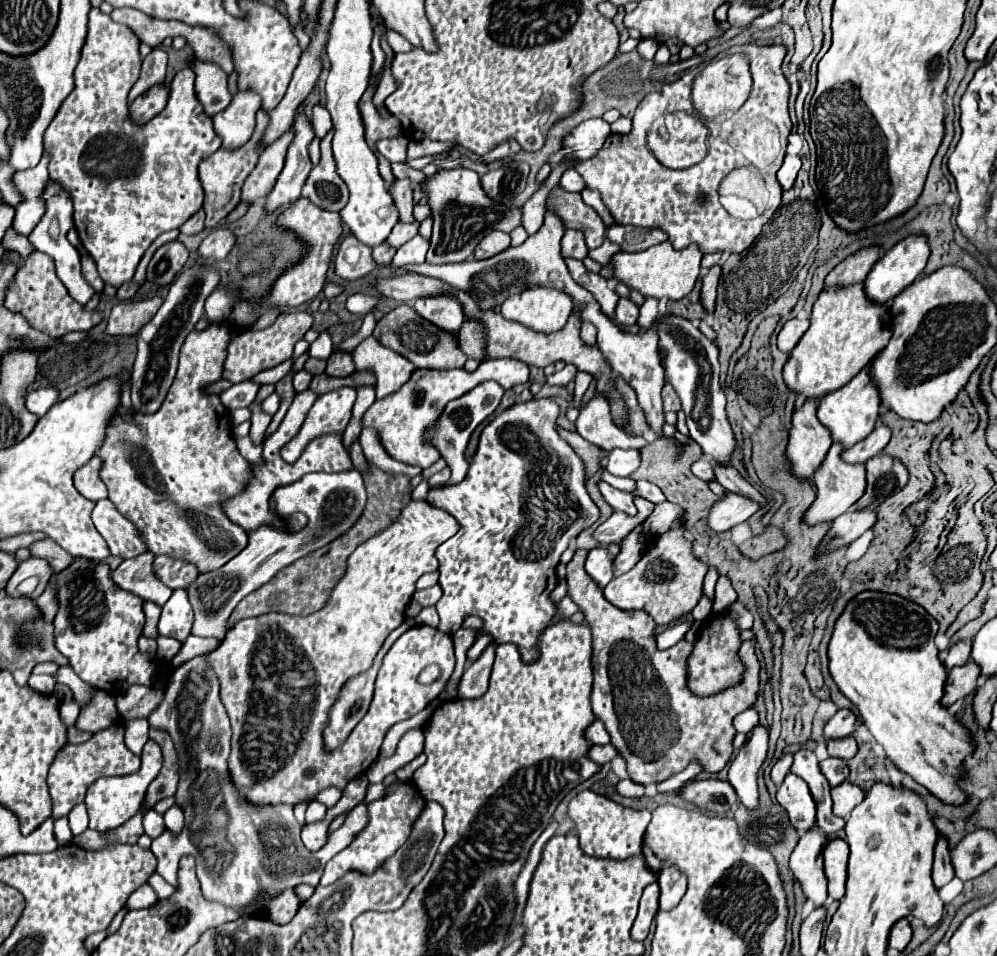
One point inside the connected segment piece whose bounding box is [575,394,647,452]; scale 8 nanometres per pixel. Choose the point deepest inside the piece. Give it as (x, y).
(594, 423)

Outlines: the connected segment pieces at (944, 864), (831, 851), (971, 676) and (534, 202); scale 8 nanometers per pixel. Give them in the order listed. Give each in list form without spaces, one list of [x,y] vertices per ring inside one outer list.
[[[939,836],[937,846],[935,846],[935,862],[933,862],[933,882],[935,888],[945,886],[947,882],[953,880],[953,866],[951,866],[951,858],[949,858],[949,848],[947,848],[947,840],[943,836]]]
[[[841,838],[829,840],[823,856],[825,856],[825,876],[829,880],[829,896],[831,900],[841,900],[845,896],[849,846]]]
[[[969,660],[963,666],[955,666],[949,672],[949,680],[945,686],[945,696],[943,696],[943,706],[951,706],[959,698],[965,698],[973,690],[977,690],[979,674],[981,674],[981,670],[973,660]]]
[[[565,160],[565,162],[561,162],[559,166],[555,166],[555,168],[551,170],[549,178],[541,184],[541,188],[525,202],[525,230],[527,230],[527,234],[533,235],[543,226],[545,210],[547,210],[547,208],[545,208],[545,200],[547,200],[549,192],[551,192],[555,186],[559,186],[559,178],[561,178],[563,170],[573,168],[573,166],[575,166],[573,160],[571,160],[571,162]]]

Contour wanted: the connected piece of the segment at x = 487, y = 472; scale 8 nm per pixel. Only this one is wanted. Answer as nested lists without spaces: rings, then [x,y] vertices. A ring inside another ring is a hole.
[[[541,398],[541,400],[529,400],[529,402],[521,402],[521,404],[513,404],[511,408],[499,412],[491,422],[489,426],[485,426],[483,434],[481,434],[481,440],[479,440],[479,448],[477,448],[477,454],[473,456],[473,462],[469,466],[469,472],[465,476],[465,482],[459,482],[459,484],[453,484],[453,486],[447,486],[443,490],[431,490],[429,496],[427,496],[427,502],[453,514],[453,518],[457,518],[457,522],[461,524],[461,530],[457,536],[449,538],[447,542],[443,542],[435,556],[439,560],[439,586],[443,588],[443,596],[441,600],[437,602],[437,612],[439,612],[439,630],[445,632],[445,634],[455,634],[463,620],[467,616],[478,616],[484,620],[484,631],[488,632],[497,644],[503,644],[503,642],[511,642],[519,648],[519,652],[523,654],[521,658],[523,660],[539,660],[539,650],[537,650],[537,644],[539,644],[539,636],[541,632],[553,624],[555,616],[557,616],[557,602],[549,600],[549,594],[555,590],[557,586],[557,574],[555,574],[555,568],[559,564],[559,558],[561,554],[565,552],[565,548],[569,546],[569,540],[579,536],[585,528],[593,526],[597,520],[599,520],[599,508],[595,506],[595,502],[591,500],[591,496],[587,494],[585,490],[585,464],[583,460],[575,454],[575,450],[559,436],[557,432],[557,418],[559,418],[559,406],[553,398]]]

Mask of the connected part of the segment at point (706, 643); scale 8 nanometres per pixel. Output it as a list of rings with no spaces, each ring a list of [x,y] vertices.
[[[713,614],[703,620],[697,640],[693,644],[693,652],[687,660],[687,686],[691,694],[695,696],[715,696],[727,688],[733,688],[741,684],[745,666],[739,660],[739,646],[741,646],[741,636],[737,622],[729,614]]]

